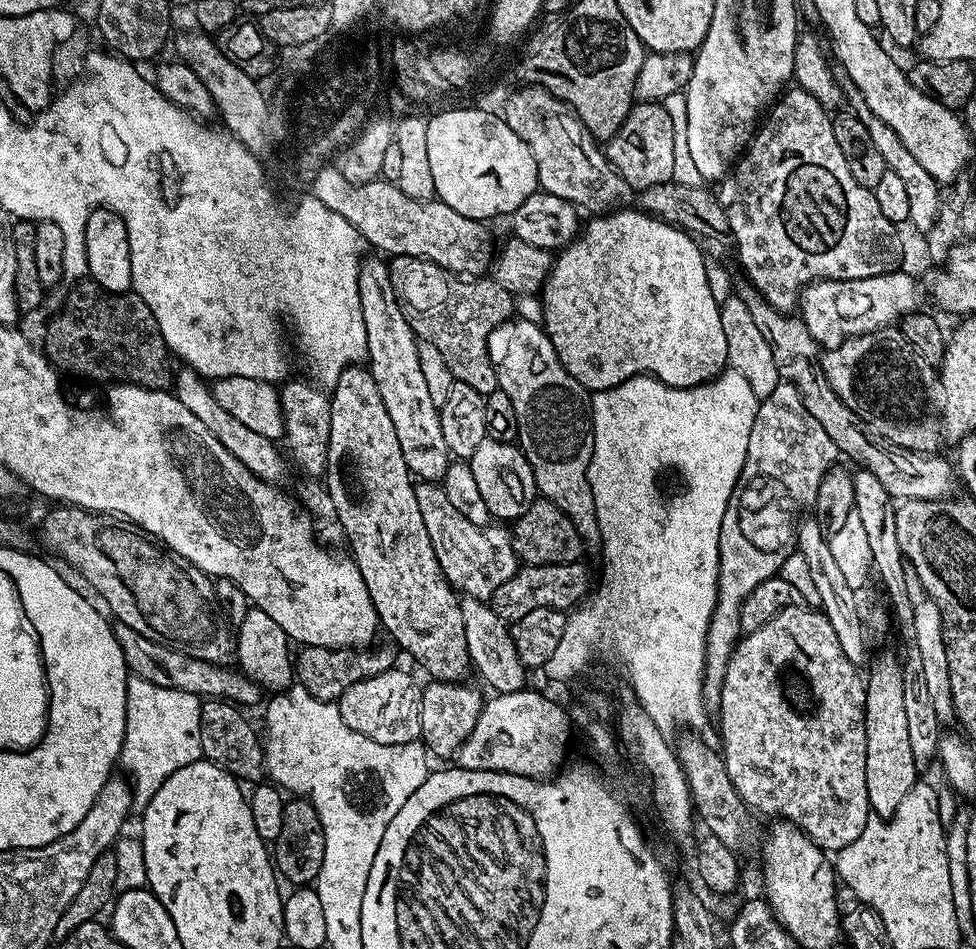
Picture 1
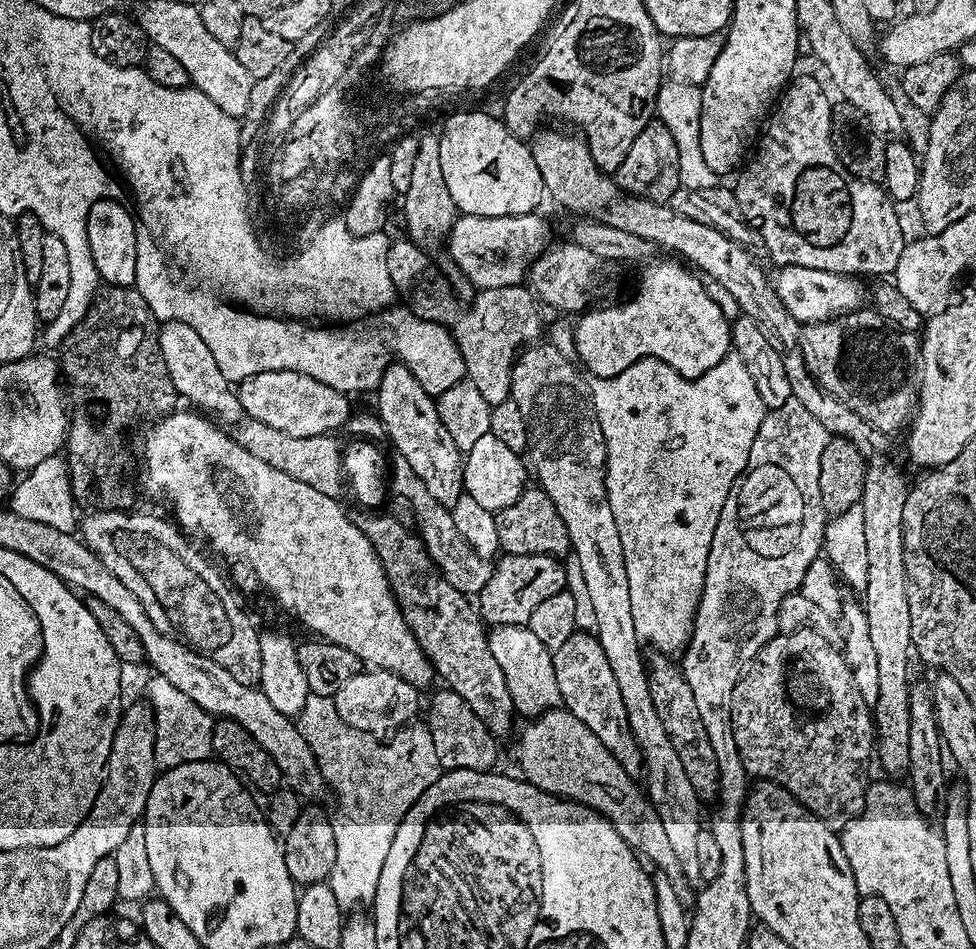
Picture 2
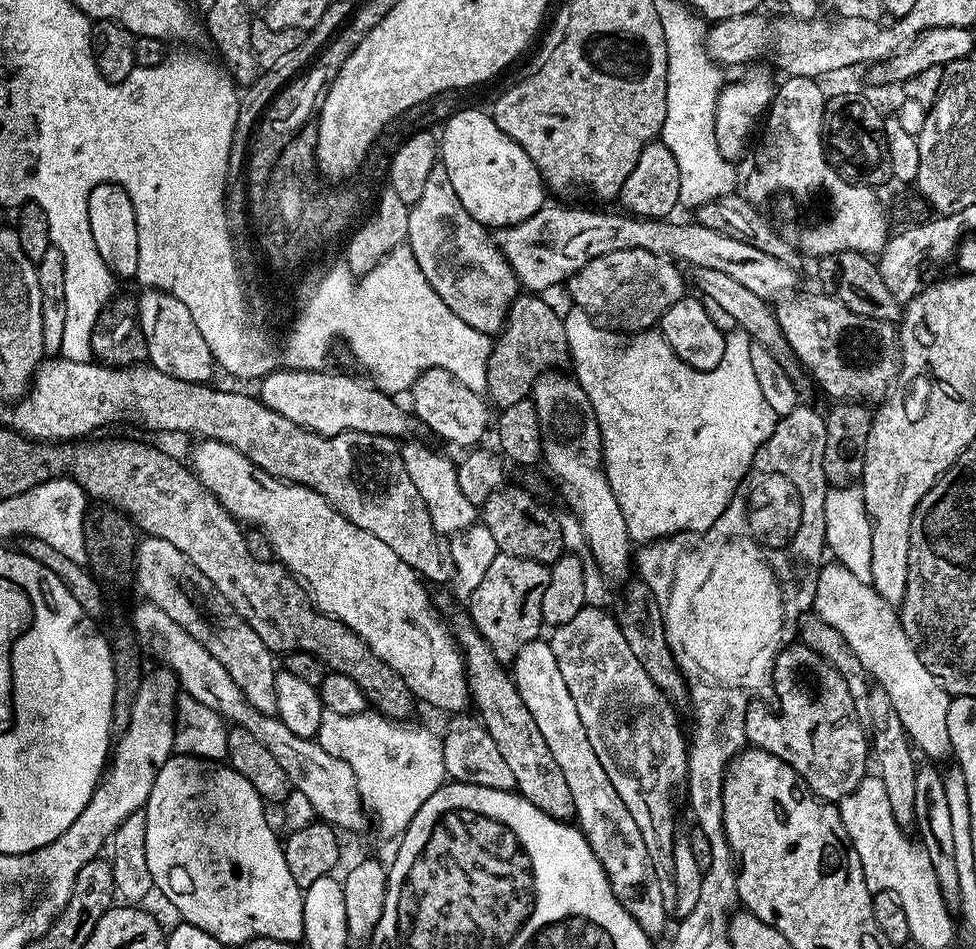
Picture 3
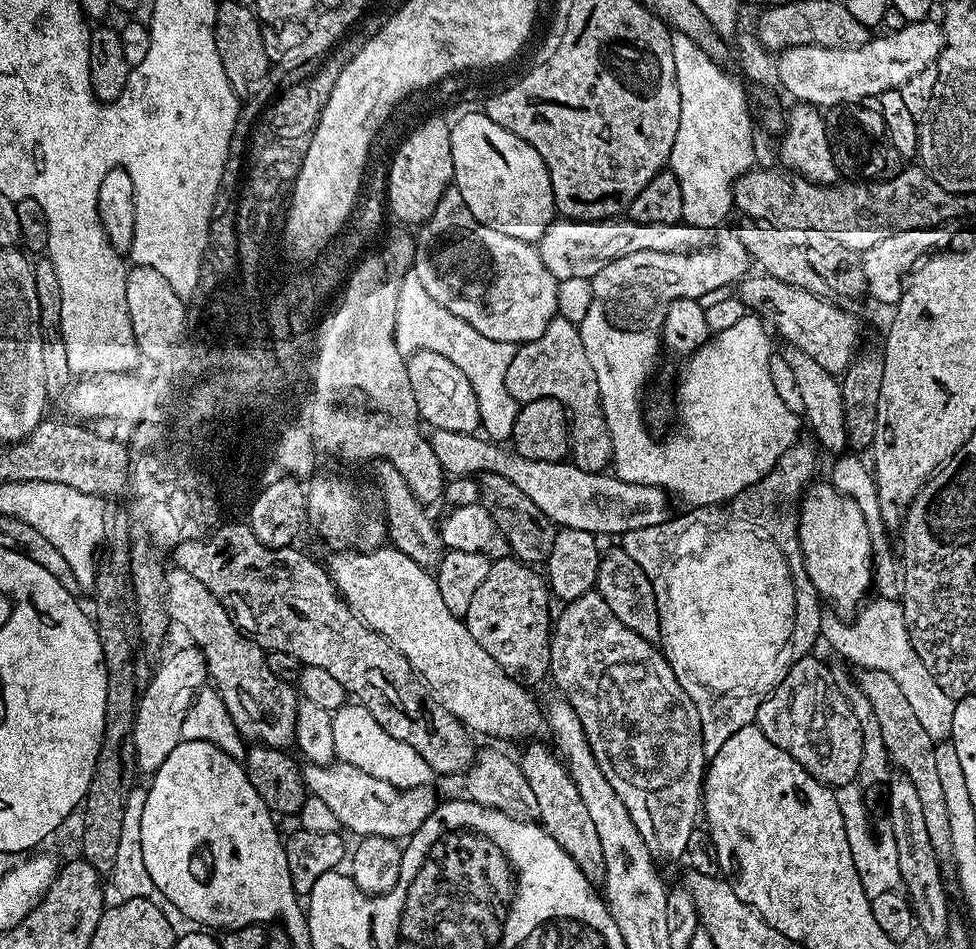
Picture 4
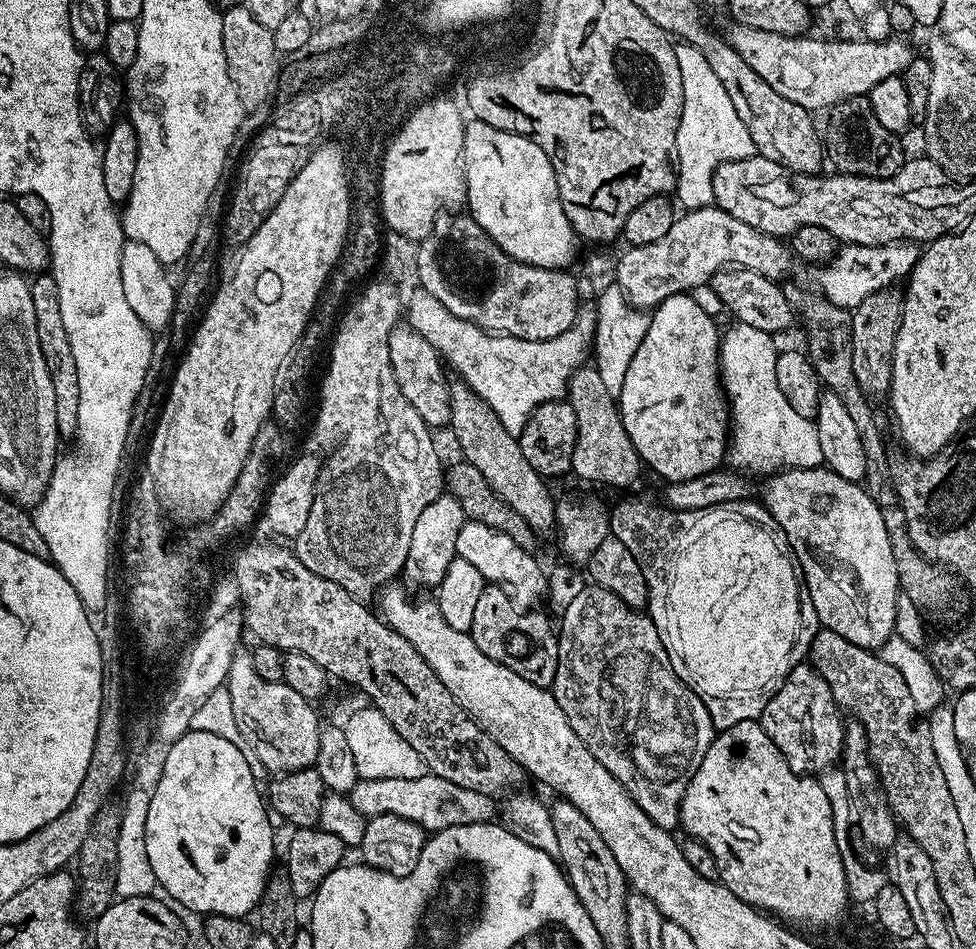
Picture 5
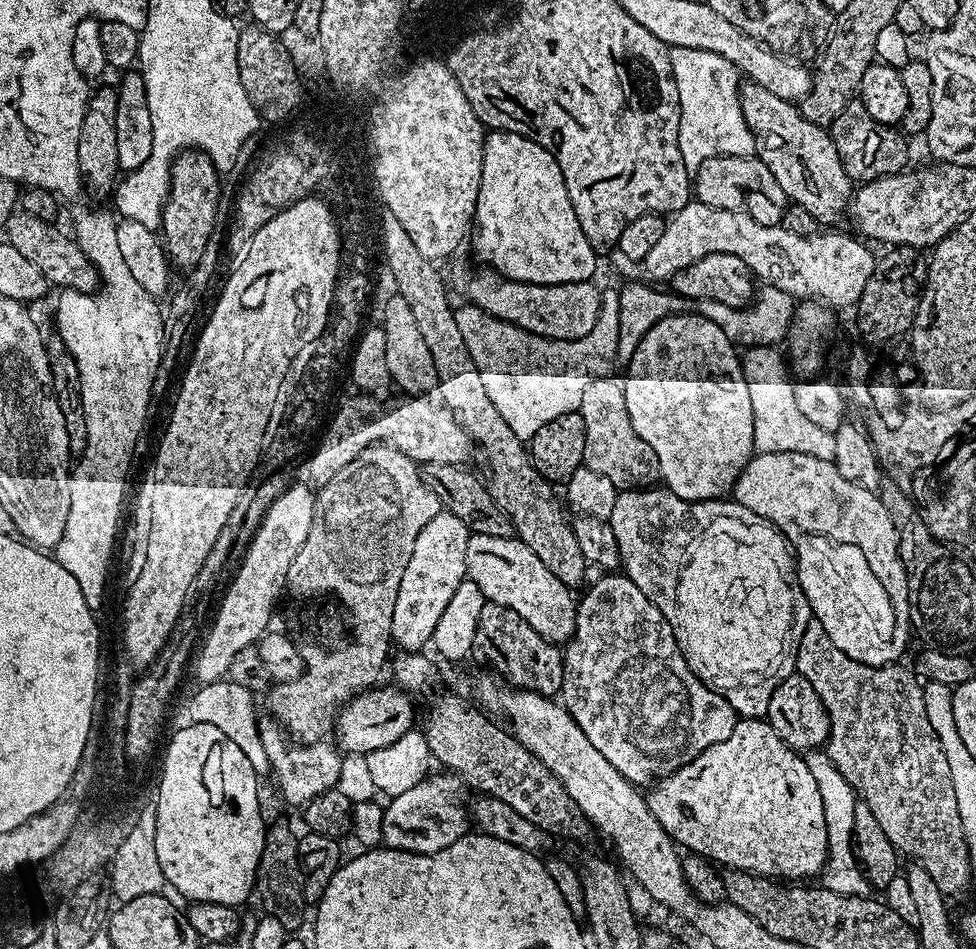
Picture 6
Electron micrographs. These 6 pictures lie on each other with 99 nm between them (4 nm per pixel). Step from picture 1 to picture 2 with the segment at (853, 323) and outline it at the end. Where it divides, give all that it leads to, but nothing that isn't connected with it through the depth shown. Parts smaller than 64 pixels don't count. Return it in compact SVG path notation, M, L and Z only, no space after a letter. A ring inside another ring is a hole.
M788 264L781 265L776 272L772 278L775 293L799 324L816 323L839 317L846 312L859 311L868 300L867 285L859 277Z

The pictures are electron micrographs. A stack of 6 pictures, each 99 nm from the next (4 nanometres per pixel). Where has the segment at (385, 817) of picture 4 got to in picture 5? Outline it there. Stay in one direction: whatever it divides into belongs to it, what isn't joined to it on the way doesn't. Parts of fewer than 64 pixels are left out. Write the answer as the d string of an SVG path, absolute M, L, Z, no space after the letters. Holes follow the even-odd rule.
M425 774L422 778L359 779L352 787L350 799L353 806L366 818L394 814L398 818L421 824L429 833L440 832L455 824L486 824L493 821L498 814L498 806L493 797L478 790L454 786L454 782L446 782L446 778L431 774Z

